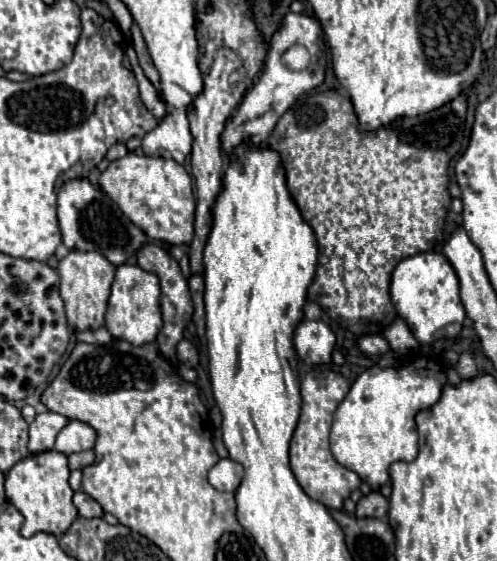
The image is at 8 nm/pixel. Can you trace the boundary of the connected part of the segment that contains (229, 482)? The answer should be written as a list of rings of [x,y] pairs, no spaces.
[[[222,458],[208,472],[208,480],[216,490],[236,492],[236,488],[240,486],[240,480],[242,480],[242,466],[230,458]]]

